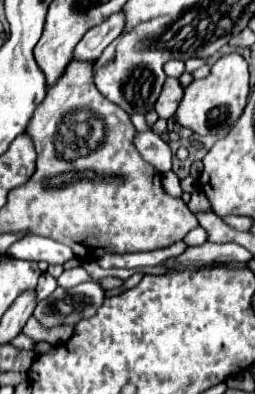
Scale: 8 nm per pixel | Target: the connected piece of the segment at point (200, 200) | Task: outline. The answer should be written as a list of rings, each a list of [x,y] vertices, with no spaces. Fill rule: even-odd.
[[[192,195],[190,203],[188,203],[188,209],[192,213],[200,213],[200,211],[210,211],[210,203],[204,195]]]

